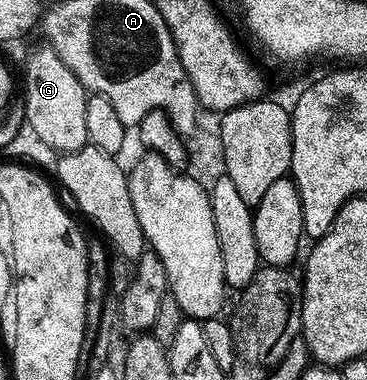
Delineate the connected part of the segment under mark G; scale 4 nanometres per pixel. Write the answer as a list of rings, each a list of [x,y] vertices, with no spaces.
[[[47,44],[36,46],[24,62],[24,116],[27,129],[36,133],[44,146],[60,154],[69,154],[88,145],[86,132],[86,104],[90,95],[84,85],[62,64],[62,56]]]

